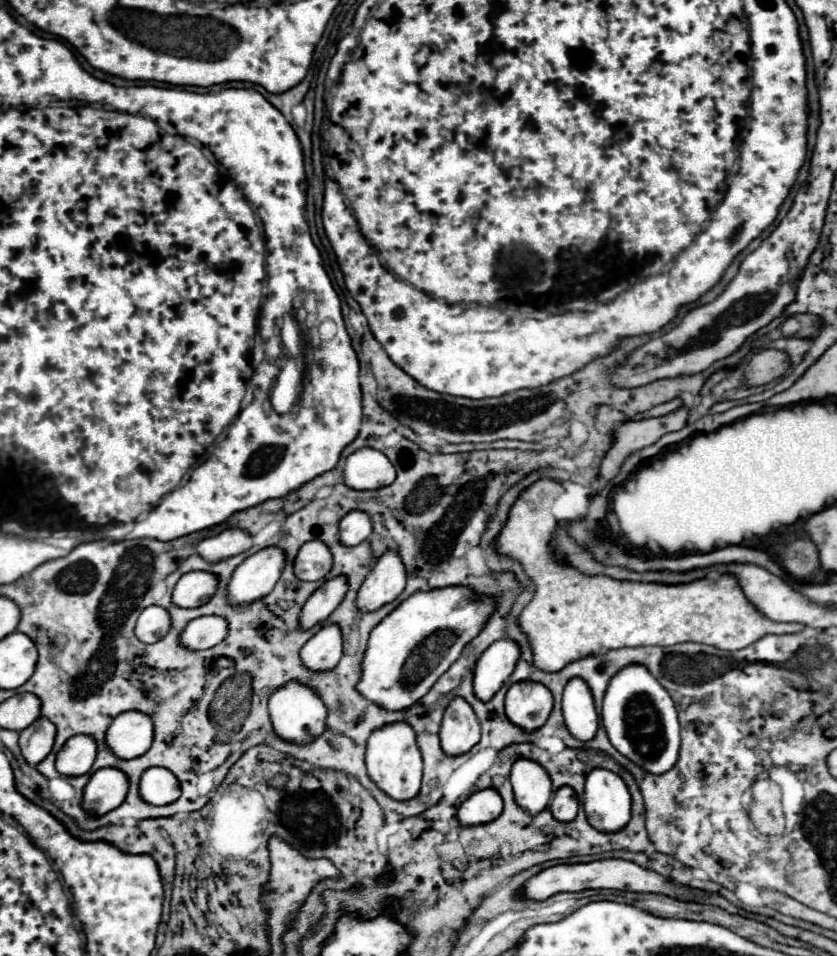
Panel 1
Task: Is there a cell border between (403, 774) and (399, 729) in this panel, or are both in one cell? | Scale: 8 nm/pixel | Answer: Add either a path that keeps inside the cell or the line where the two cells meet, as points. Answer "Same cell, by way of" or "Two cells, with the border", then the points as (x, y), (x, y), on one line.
Same cell, by way of (394, 753)

